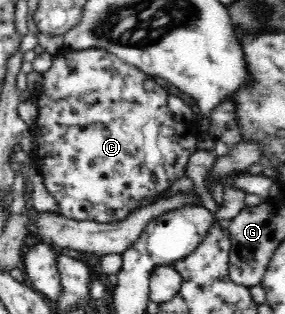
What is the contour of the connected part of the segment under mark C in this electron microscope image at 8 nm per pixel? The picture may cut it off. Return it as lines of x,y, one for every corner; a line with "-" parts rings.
85,48
83,51
72,50
63,59
60,54
54,55
54,62
48,70
36,77
32,89
34,91
33,101
36,103
38,114
33,122
32,133
34,148
30,151
46,190
54,197
57,204
57,212
70,220
88,220
104,224
115,223
124,220
133,210
140,206
142,200
148,200
152,196
160,196
182,176
186,176
186,164
194,152
198,150
199,134
192,124
177,120
168,108
168,95
164,85
157,84
152,76
142,72
138,67
130,63
124,63
116,54
105,50
105,48

